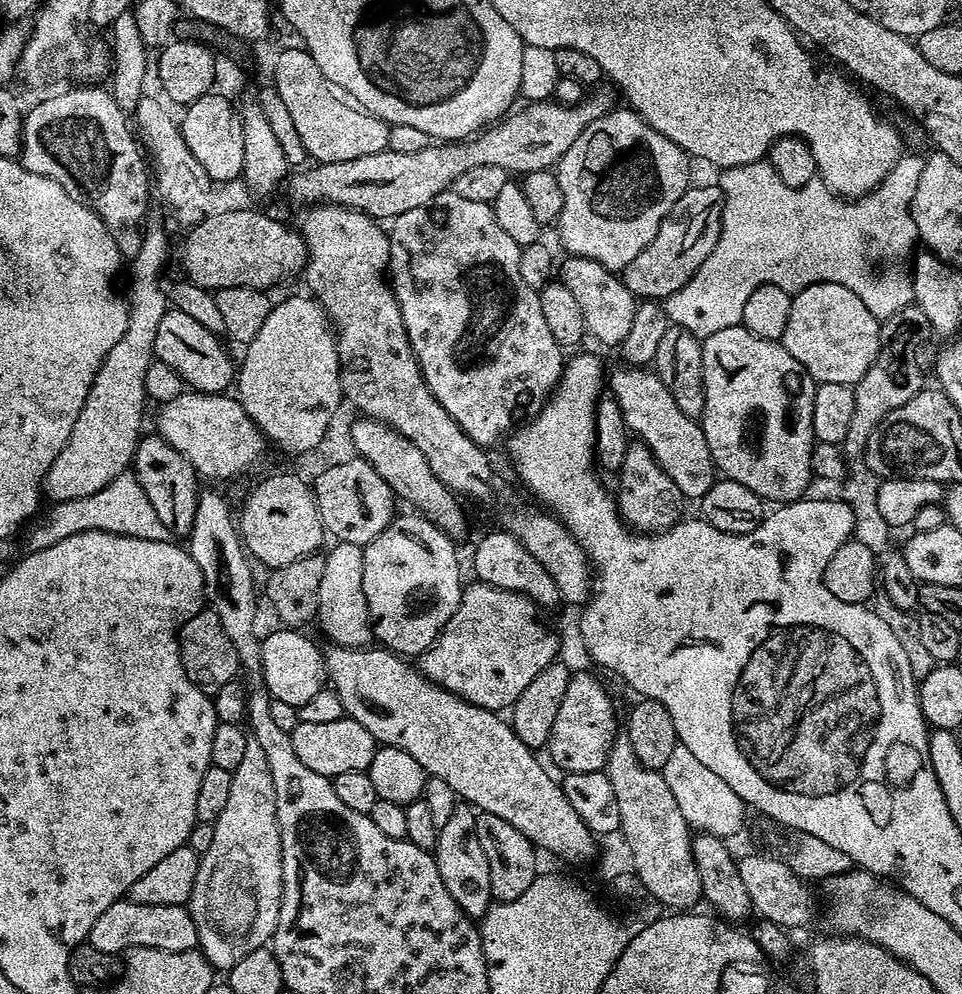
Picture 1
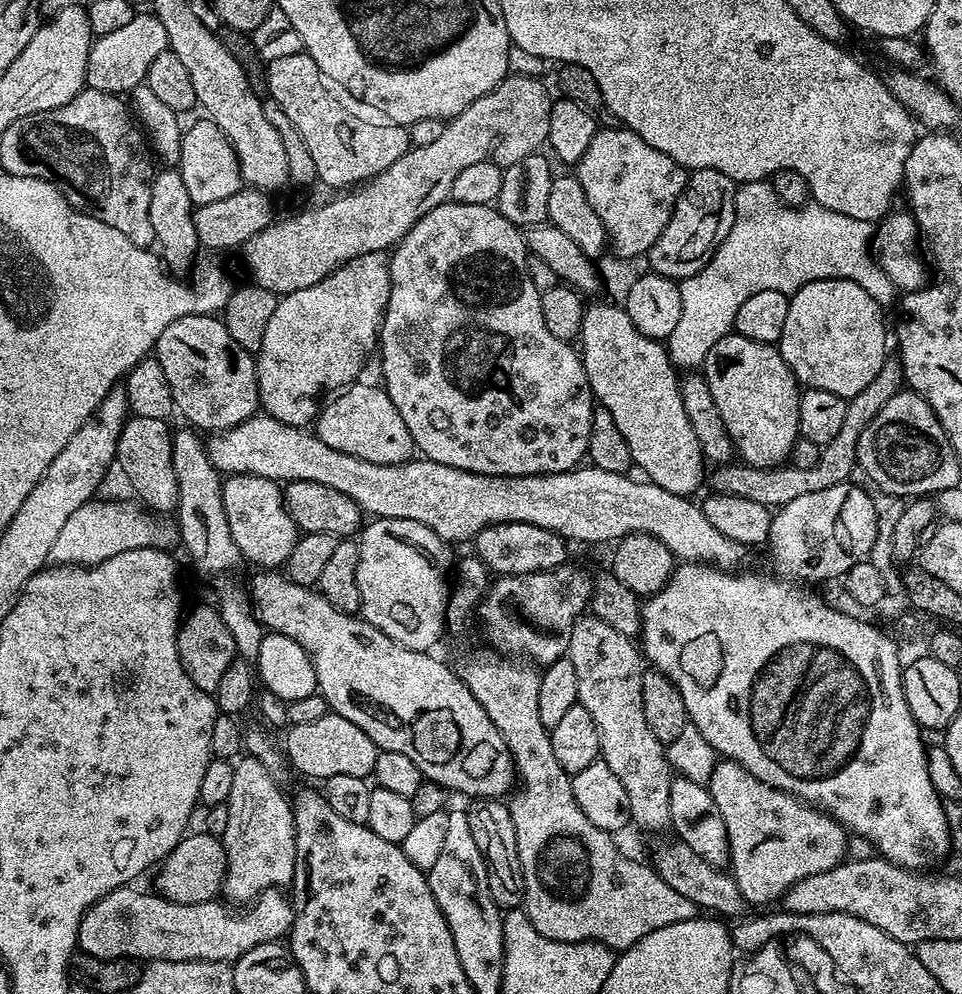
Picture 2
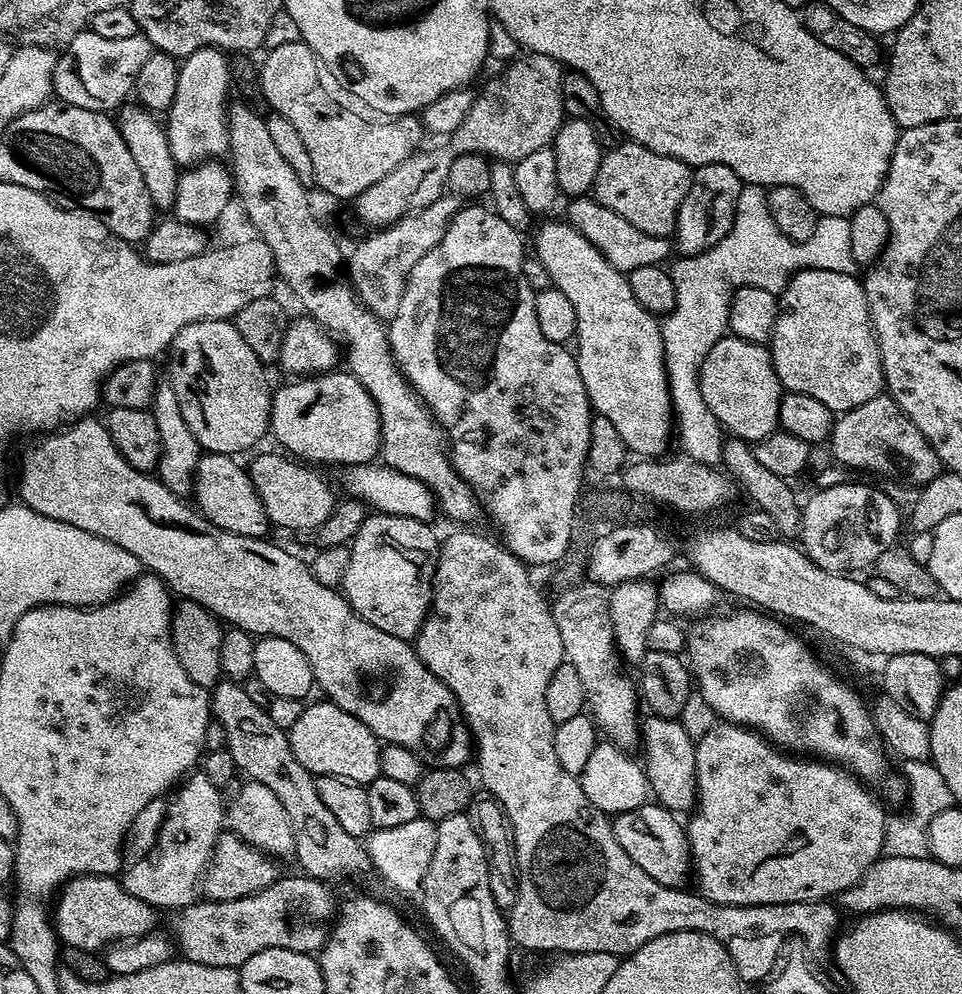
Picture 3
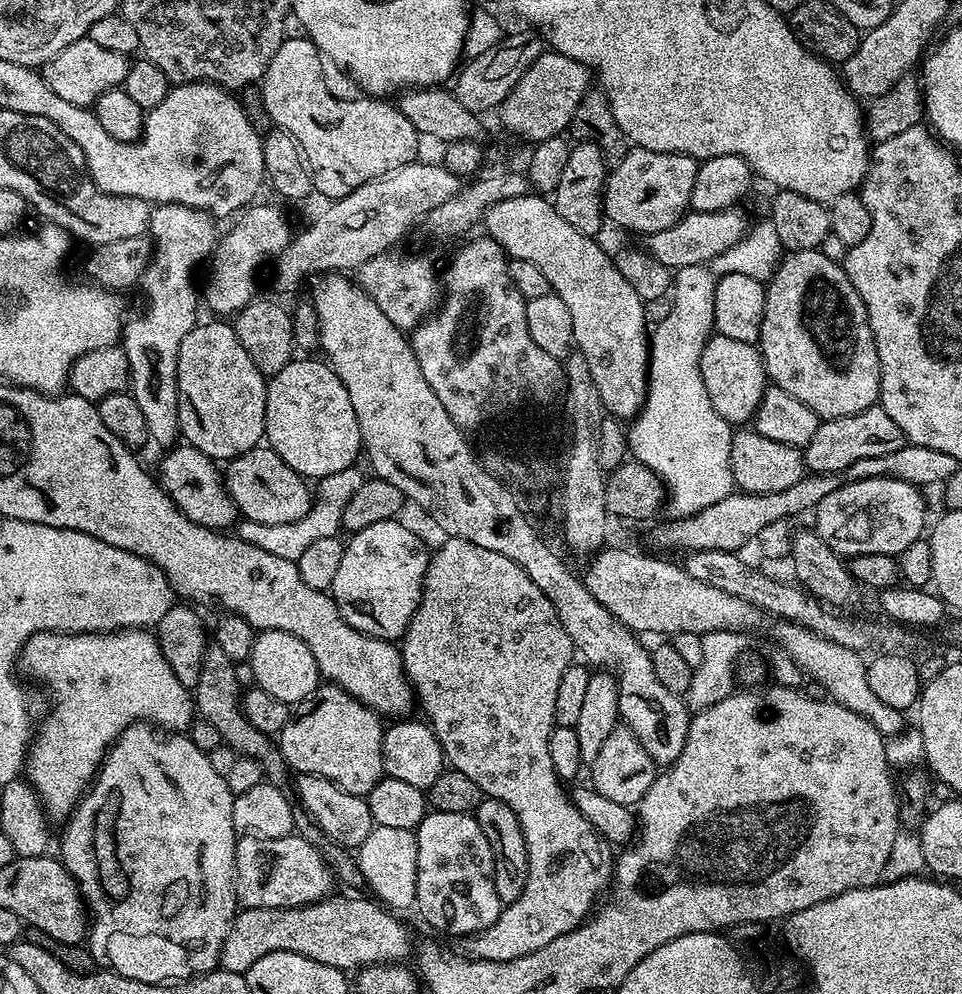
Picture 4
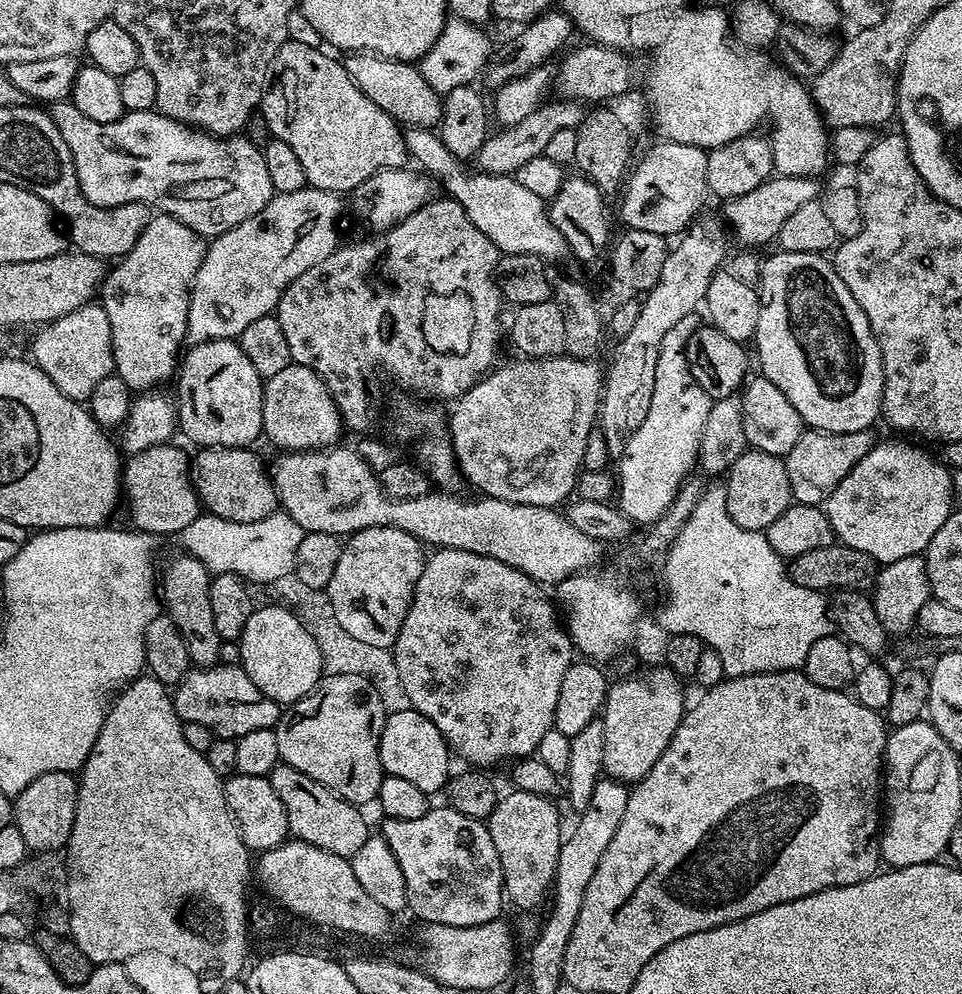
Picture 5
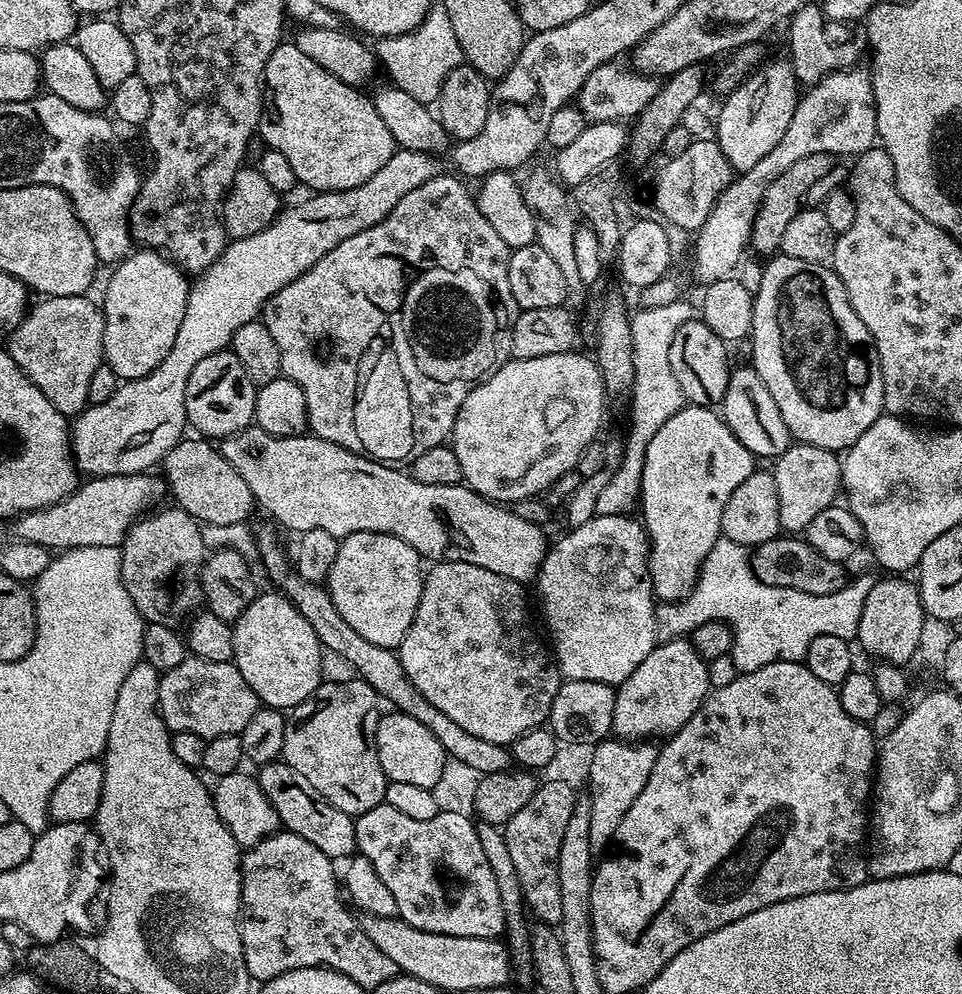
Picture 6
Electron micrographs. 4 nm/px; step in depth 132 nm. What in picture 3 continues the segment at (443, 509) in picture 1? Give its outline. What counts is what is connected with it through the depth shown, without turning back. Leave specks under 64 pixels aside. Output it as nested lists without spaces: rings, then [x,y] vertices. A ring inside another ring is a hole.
[[[333,370],[315,376],[292,378],[287,382],[289,384],[284,384],[280,389],[278,387],[275,389],[272,397],[272,418],[270,421],[271,435],[273,437],[276,435],[277,442],[281,444],[279,447],[283,449],[285,453],[291,454],[293,457],[299,458],[301,461],[307,462],[312,466],[320,466],[316,464],[341,464],[341,466],[366,464],[377,459],[380,451],[380,419],[378,418],[378,410],[376,409],[374,398],[370,398],[366,386],[362,386],[362,382],[358,382],[356,376],[352,375],[352,373],[347,370]]]

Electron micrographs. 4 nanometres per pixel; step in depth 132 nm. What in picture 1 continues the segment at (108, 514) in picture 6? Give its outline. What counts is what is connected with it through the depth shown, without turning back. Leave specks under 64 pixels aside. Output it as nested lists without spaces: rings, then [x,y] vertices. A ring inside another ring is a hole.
[[[280,472],[277,476],[268,476],[248,497],[244,500],[244,505],[241,506],[240,510],[238,508],[238,531],[240,533],[241,541],[251,559],[253,561],[261,560],[265,564],[265,569],[271,570],[274,568],[281,568],[286,566],[290,562],[294,562],[298,558],[303,556],[314,556],[321,551],[320,543],[326,540],[326,533],[324,527],[322,526],[322,518],[318,514],[318,506],[316,505],[316,496],[312,493],[309,481],[299,480],[292,472]]]

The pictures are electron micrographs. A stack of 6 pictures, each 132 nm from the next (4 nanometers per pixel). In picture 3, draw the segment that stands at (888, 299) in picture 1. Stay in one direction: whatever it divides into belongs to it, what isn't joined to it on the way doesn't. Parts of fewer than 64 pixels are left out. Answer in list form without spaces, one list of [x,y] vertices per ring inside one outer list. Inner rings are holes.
[[[749,184],[741,187],[738,194],[738,206],[736,217],[730,226],[728,233],[719,240],[710,250],[706,250],[697,256],[680,256],[676,265],[671,265],[670,271],[674,282],[674,294],[676,305],[674,310],[663,317],[660,333],[664,339],[664,361],[666,362],[666,374],[668,375],[668,389],[672,399],[672,414],[674,417],[674,432],[678,437],[678,444],[682,447],[683,455],[694,458],[703,464],[713,466],[721,463],[720,455],[724,449],[725,433],[720,424],[710,414],[706,402],[702,402],[702,390],[700,389],[700,371],[702,362],[706,362],[706,354],[714,350],[714,342],[718,342],[728,332],[728,307],[732,301],[732,294],[737,288],[744,286],[758,286],[762,290],[770,290],[777,294],[783,293],[795,272],[801,272],[807,268],[818,270],[834,270],[847,276],[857,271],[858,265],[850,246],[850,224],[842,216],[820,216],[816,222],[814,234],[805,244],[794,242],[774,226],[774,218],[770,218],[768,198],[765,189],[759,184]]]

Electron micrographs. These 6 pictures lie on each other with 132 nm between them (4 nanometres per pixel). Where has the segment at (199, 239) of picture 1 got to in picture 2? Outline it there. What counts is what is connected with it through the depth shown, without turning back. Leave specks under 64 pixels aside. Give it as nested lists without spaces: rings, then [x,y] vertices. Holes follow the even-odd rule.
[[[509,74],[505,76],[502,83],[494,86],[494,90],[490,90],[490,94],[482,94],[482,98],[478,98],[474,102],[470,102],[470,106],[466,110],[462,110],[462,114],[452,117],[445,123],[442,134],[435,142],[430,142],[426,146],[409,147],[406,154],[402,154],[402,158],[398,158],[398,162],[394,162],[394,166],[390,166],[382,174],[373,176],[371,180],[353,187],[351,190],[345,191],[343,194],[336,194],[333,200],[325,202],[321,208],[308,208],[305,212],[300,212],[297,216],[288,216],[285,220],[277,219],[269,228],[263,228],[258,234],[254,234],[254,238],[250,238],[242,245],[242,253],[244,252],[244,264],[248,267],[251,283],[262,286],[266,290],[276,293],[277,297],[289,296],[294,290],[306,290],[306,286],[314,286],[320,284],[322,278],[326,278],[334,270],[338,270],[346,262],[350,262],[354,258],[358,258],[362,254],[370,254],[371,252],[387,253],[389,249],[400,243],[401,238],[407,234],[414,226],[414,222],[418,222],[418,218],[422,218],[426,214],[430,214],[430,210],[434,210],[434,206],[445,203],[451,197],[452,187],[454,186],[454,177],[477,162],[494,162],[500,168],[508,168],[514,162],[518,162],[521,158],[526,158],[532,152],[540,152],[545,147],[548,131],[550,130],[550,112],[553,104],[553,97],[548,97],[548,88],[544,85],[543,79],[535,76],[517,76]]]

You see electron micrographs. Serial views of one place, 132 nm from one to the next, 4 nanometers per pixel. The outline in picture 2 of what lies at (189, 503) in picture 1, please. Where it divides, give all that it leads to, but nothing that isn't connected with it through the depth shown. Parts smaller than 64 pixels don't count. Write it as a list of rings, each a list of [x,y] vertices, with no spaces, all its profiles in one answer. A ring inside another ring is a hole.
[[[129,415],[128,421],[122,426],[116,451],[118,468],[120,464],[121,470],[128,475],[128,480],[136,491],[135,499],[145,509],[156,514],[175,513],[178,506],[178,474],[174,474],[174,450],[172,449],[173,429],[168,426],[170,426],[169,421],[162,418]]]

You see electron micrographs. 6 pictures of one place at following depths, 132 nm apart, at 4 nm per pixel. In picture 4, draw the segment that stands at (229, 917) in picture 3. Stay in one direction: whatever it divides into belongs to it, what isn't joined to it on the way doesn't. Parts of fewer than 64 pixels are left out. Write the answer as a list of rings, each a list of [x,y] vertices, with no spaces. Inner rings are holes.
[[[329,894],[323,900],[307,904],[301,908],[244,908],[237,911],[235,918],[232,920],[230,930],[224,939],[222,946],[222,954],[220,955],[219,967],[226,972],[238,972],[246,974],[250,970],[250,966],[254,966],[254,962],[258,962],[258,958],[266,958],[266,954],[274,954],[275,952],[293,952],[294,954],[302,954],[302,958],[310,958],[314,962],[322,962],[322,966],[334,966],[341,970],[359,970],[367,968],[369,964],[395,964],[397,962],[404,962],[413,955],[414,943],[412,944],[412,936],[408,933],[408,928],[399,920],[399,915],[393,914],[385,905],[377,902],[375,899],[367,898],[363,900],[362,897],[356,896],[360,894],[348,894],[352,896],[336,896],[337,894]]]

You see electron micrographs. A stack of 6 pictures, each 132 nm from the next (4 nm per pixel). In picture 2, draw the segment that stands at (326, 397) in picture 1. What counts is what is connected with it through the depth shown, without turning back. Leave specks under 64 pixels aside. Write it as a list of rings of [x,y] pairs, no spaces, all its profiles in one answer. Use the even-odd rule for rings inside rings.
[[[382,252],[362,254],[322,278],[320,284],[306,286],[306,290],[294,290],[289,296],[277,299],[260,351],[254,356],[260,408],[267,415],[295,428],[308,428],[320,415],[325,397],[361,379],[364,355],[377,351],[380,326],[384,323],[384,311],[390,298],[392,283],[388,261],[389,257]]]

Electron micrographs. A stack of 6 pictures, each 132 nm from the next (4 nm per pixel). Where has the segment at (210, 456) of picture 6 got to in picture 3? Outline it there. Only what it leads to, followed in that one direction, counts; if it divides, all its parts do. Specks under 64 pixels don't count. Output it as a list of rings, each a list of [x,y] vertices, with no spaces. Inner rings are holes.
[[[264,452],[254,457],[252,464],[247,465],[248,477],[252,479],[254,490],[266,510],[269,525],[276,527],[277,524],[292,532],[311,533],[320,528],[326,518],[330,518],[338,503],[338,496],[332,493],[331,486],[316,473],[319,471],[305,466],[291,455],[276,452]]]

